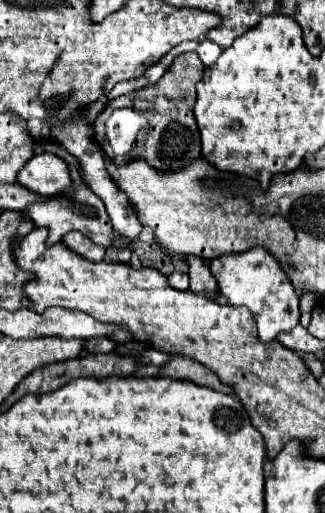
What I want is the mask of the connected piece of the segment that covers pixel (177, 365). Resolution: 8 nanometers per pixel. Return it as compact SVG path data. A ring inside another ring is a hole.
M173 357L167 365L161 367L159 375L163 375L163 377L167 375L167 377L175 377L175 379L189 379L197 385L205 385L205 387L211 387L215 391L233 395L231 385L221 383L219 377L211 369L207 369L207 367L203 367L197 361L187 359L187 357Z

